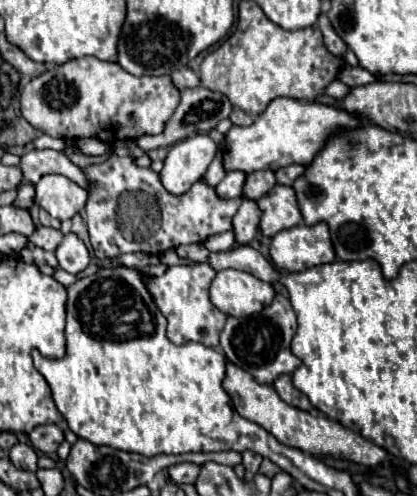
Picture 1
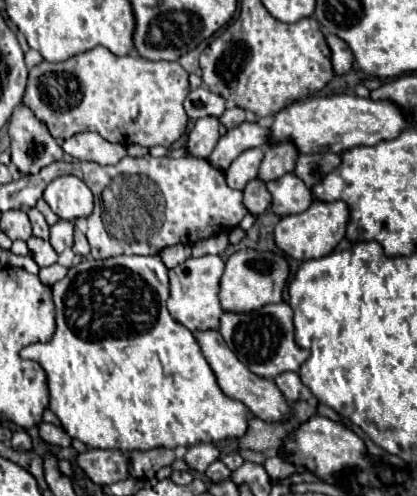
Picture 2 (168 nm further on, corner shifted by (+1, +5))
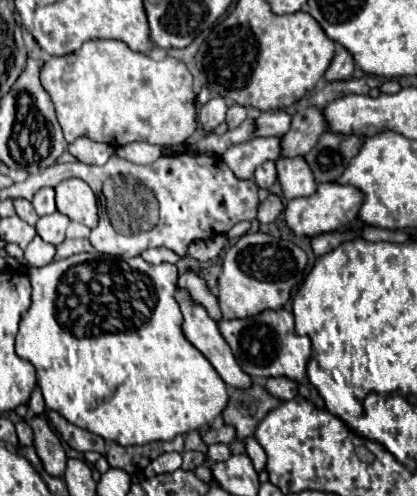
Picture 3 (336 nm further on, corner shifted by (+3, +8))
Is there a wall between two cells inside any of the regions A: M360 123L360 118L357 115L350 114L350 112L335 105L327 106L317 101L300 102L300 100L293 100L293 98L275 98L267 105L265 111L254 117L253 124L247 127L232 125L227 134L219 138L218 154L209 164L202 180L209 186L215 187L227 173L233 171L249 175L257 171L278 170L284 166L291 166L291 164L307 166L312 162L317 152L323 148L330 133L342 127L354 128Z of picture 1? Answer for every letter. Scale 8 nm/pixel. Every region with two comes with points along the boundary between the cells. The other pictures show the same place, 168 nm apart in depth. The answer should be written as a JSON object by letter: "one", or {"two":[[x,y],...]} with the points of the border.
{"A":{"two":[[219,145],[221,165],[228,172]]}}

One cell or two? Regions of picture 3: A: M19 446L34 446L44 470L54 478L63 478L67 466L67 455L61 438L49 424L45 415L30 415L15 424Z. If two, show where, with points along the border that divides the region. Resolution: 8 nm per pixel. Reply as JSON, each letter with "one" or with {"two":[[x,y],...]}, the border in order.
{"A":{"two":[[26,419],[32,430],[33,444]]}}

